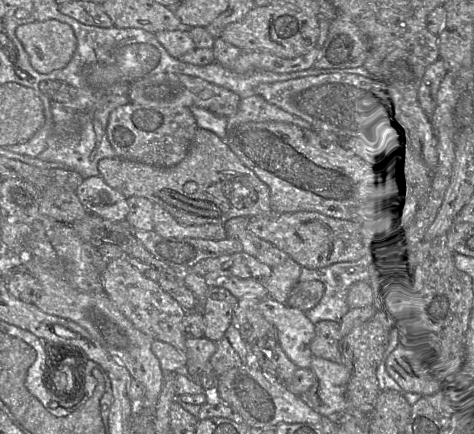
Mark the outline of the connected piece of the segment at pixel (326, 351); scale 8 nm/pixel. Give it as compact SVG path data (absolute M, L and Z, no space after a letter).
M320 321L315 324L315 336L310 350L313 356L342 363L341 326L335 321Z

